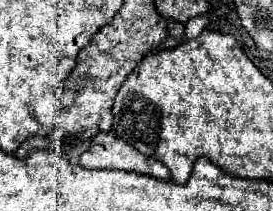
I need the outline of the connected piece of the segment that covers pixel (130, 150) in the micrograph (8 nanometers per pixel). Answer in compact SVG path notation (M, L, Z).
M102 132L92 138L88 152L80 156L84 168L108 168L108 170L128 170L148 174L160 180L170 180L170 172L158 160L144 156L134 146L118 138L114 132Z

